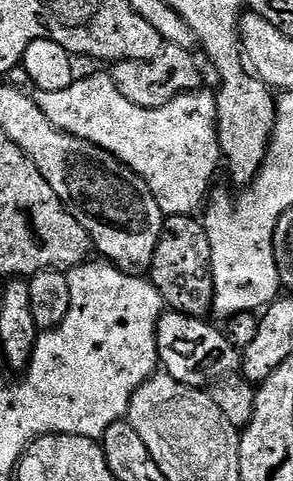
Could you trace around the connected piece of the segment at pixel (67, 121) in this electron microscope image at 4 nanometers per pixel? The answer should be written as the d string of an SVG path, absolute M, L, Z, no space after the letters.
M102 73L102 75L90 75L87 79L76 79L74 83L67 87L67 89L57 90L55 93L48 93L47 91L37 91L33 94L33 98L40 105L41 111L48 117L54 127L60 128L61 131L69 133L69 135L87 139L89 143L96 144L97 147L112 153L118 160L124 164L128 164L132 170L143 179L149 187L149 191L153 193L154 198L160 205L163 216L182 216L187 214L195 214L197 208L201 205L204 197L210 189L210 183L214 177L214 171L221 162L221 151L218 143L218 98L215 92L208 93L200 92L183 92L177 95L168 105L160 107L146 108L138 105L133 105L132 101L128 101L126 97L118 89L114 80L110 78L109 74Z

